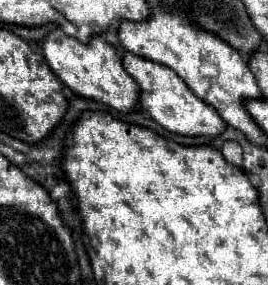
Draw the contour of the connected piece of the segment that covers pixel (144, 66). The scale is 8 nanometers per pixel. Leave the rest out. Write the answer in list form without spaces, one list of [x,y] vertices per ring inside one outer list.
[[[125,52],[123,58],[123,68],[125,72],[129,72],[129,76],[139,84],[139,104],[149,112],[149,116],[161,124],[163,128],[167,128],[169,132],[175,134],[183,134],[183,136],[219,136],[225,130],[225,122],[221,120],[221,116],[217,112],[213,112],[211,106],[203,104],[203,100],[199,100],[189,88],[187,84],[167,66],[161,66],[157,62],[149,62],[137,54]]]

